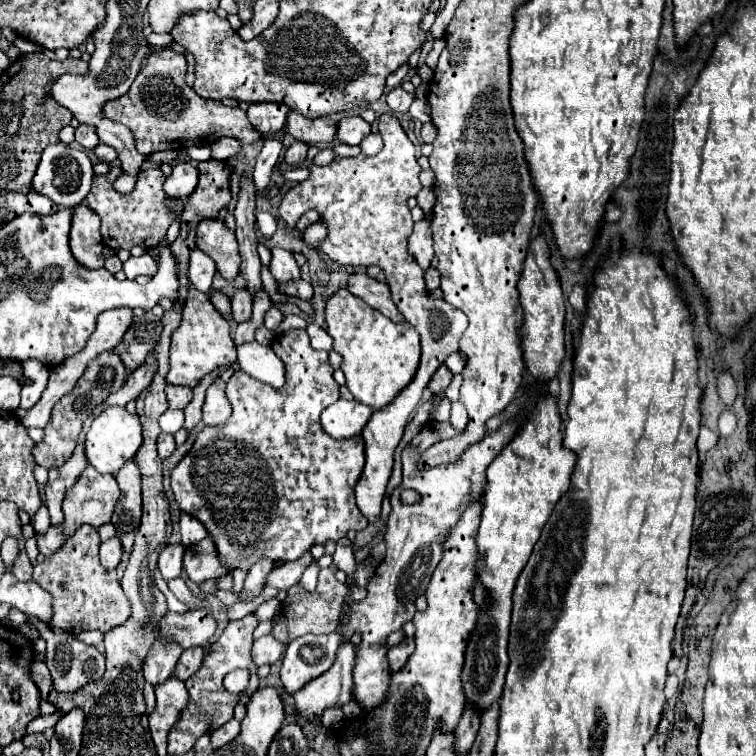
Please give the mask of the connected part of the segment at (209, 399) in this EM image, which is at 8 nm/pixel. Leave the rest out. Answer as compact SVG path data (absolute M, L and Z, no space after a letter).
M216 379L206 391L206 401L202 405L202 421L210 427L222 425L232 413L230 401L226 399L224 389L226 389L226 383L222 379Z

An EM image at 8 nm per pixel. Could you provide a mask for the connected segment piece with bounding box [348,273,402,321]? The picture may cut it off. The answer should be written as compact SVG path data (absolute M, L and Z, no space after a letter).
M352 273L348 277L348 291L354 293L356 297L364 299L370 307L378 309L380 313L384 313L386 317L390 317L392 321L402 321L398 307L392 301L390 289L386 283L372 279L366 273Z

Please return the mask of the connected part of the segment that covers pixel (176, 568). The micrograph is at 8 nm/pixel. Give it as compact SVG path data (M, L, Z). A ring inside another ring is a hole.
M168 545L158 559L158 569L164 577L164 581L172 581L176 577L180 577L182 571L182 555L184 555L184 547L182 545Z

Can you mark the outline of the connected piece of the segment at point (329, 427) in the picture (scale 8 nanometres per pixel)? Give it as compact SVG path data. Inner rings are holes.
M340 397L320 415L320 425L324 433L328 433L334 439L350 439L362 433L370 415L372 415L370 407Z

